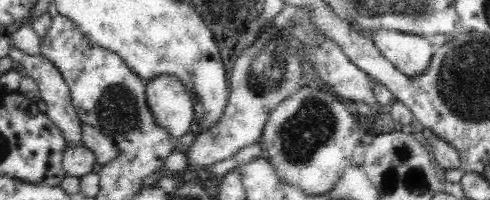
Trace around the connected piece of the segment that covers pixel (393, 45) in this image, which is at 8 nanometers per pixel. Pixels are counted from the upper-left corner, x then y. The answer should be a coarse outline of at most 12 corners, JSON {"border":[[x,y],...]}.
{"border":[[390,30],[364,34],[407,78],[434,56],[431,39]]}

